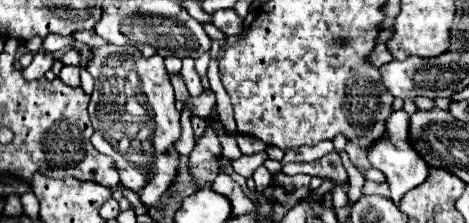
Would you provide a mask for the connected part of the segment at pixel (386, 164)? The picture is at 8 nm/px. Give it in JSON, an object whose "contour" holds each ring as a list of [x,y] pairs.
{"contour":[[[397,110],[393,112],[387,122],[385,122],[385,132],[381,138],[377,138],[369,148],[367,148],[367,158],[369,158],[369,164],[377,170],[381,170],[385,176],[387,176],[387,184],[391,188],[391,198],[395,204],[399,204],[401,196],[405,192],[409,192],[411,188],[419,186],[427,174],[429,174],[429,168],[427,164],[423,164],[423,160],[419,160],[419,156],[415,156],[415,150],[407,144],[407,112],[405,110]]]}

